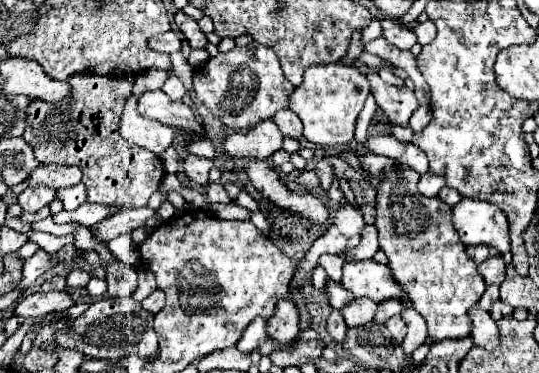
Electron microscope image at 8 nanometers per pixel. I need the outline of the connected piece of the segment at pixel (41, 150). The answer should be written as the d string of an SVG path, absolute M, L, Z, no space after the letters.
M74 74L68 78L70 96L60 102L46 102L40 98L32 98L26 108L26 130L24 140L32 146L36 160L40 164L76 164L82 168L82 182L88 190L88 202L102 204L120 204L126 208L146 206L148 198L156 192L160 180L164 178L164 168L158 156L150 150L140 148L126 140L120 134L122 110L128 94L132 94L134 78L114 78L114 76L92 76L92 74Z

